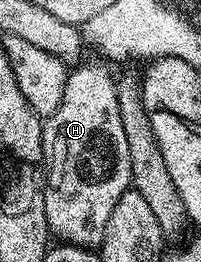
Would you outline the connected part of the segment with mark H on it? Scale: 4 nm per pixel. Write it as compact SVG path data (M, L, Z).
M82 62L66 79L61 83L64 88L64 96L57 99L56 105L58 107L54 110L54 115L44 122L44 129L42 132L42 141L44 143L44 154L48 159L48 169L45 171L44 177L46 180L46 215L50 217L51 227L55 231L58 230L62 234L67 234L67 239L73 240L78 244L89 243L90 233L94 229L105 227L108 216L112 216L112 208L116 208L116 200L120 200L120 196L125 190L131 189L132 179L134 173L132 172L132 152L128 148L128 136L124 133L124 124L120 116L120 100L118 99L118 84L116 81L116 74L109 70L107 63L102 62Z

